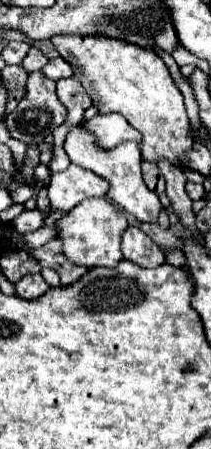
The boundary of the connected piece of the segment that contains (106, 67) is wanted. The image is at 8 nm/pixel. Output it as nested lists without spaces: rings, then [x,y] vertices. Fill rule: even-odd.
[[[55,35],[51,43],[59,55],[71,63],[75,79],[81,81],[91,95],[99,113],[119,113],[127,123],[143,135],[141,155],[145,161],[157,161],[161,157],[179,163],[181,157],[193,145],[189,135],[189,117],[185,113],[183,95],[169,75],[167,65],[153,55],[153,51],[125,43],[121,39],[101,35]]]

